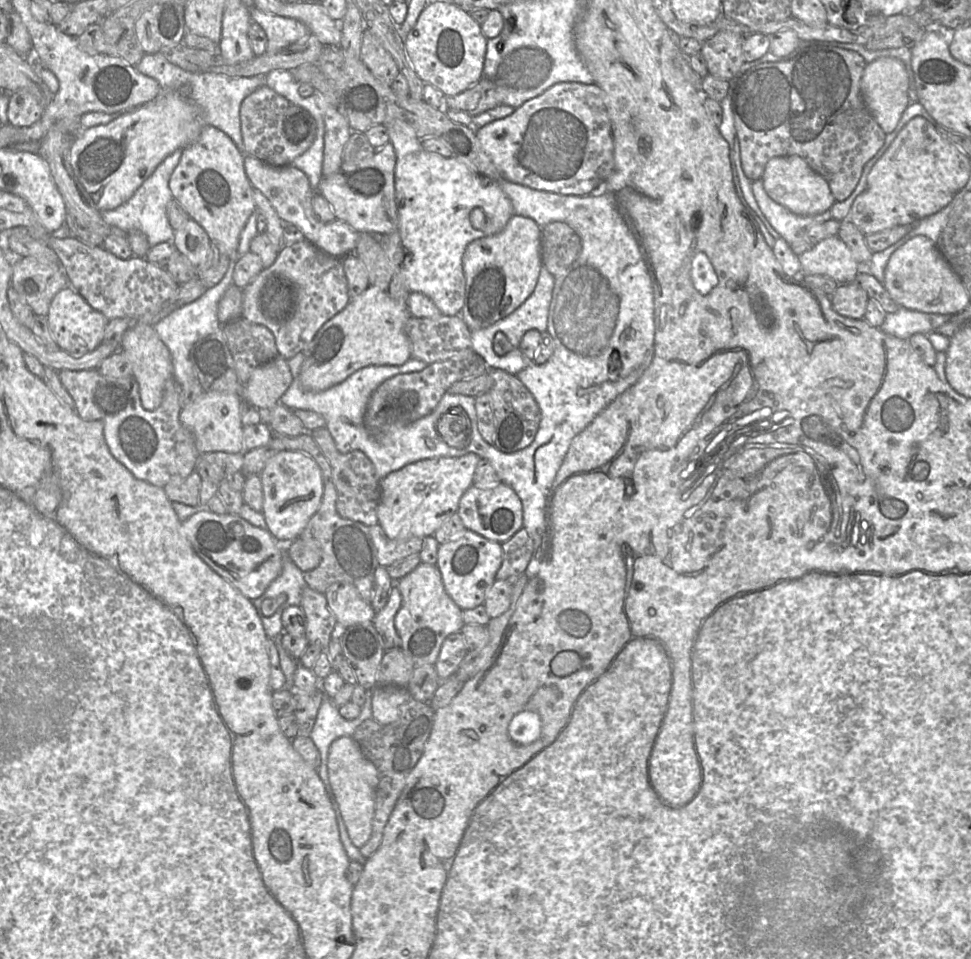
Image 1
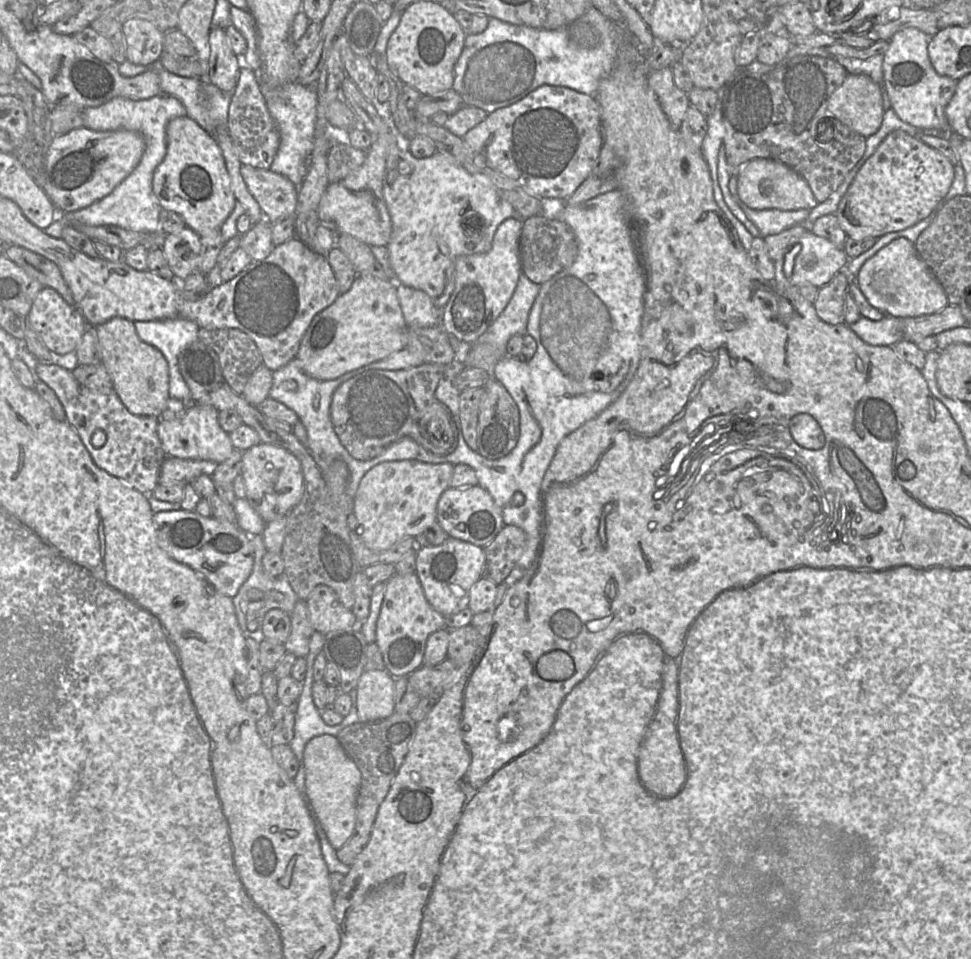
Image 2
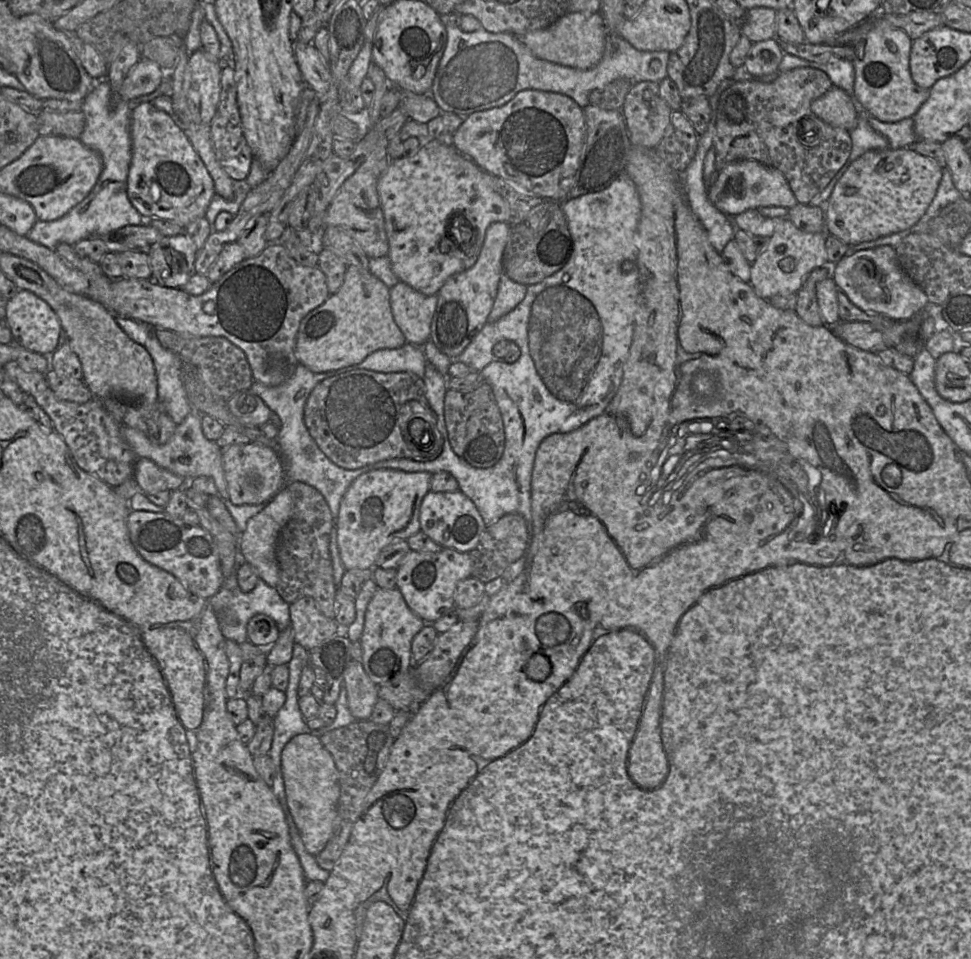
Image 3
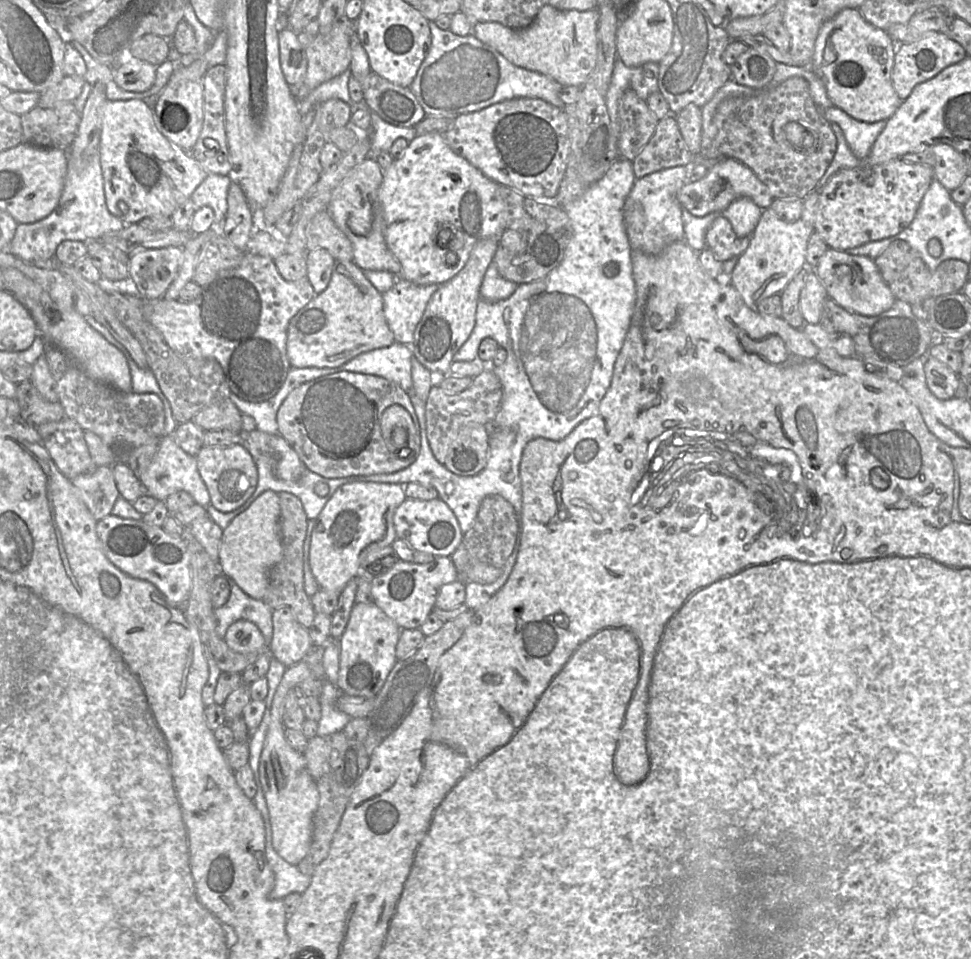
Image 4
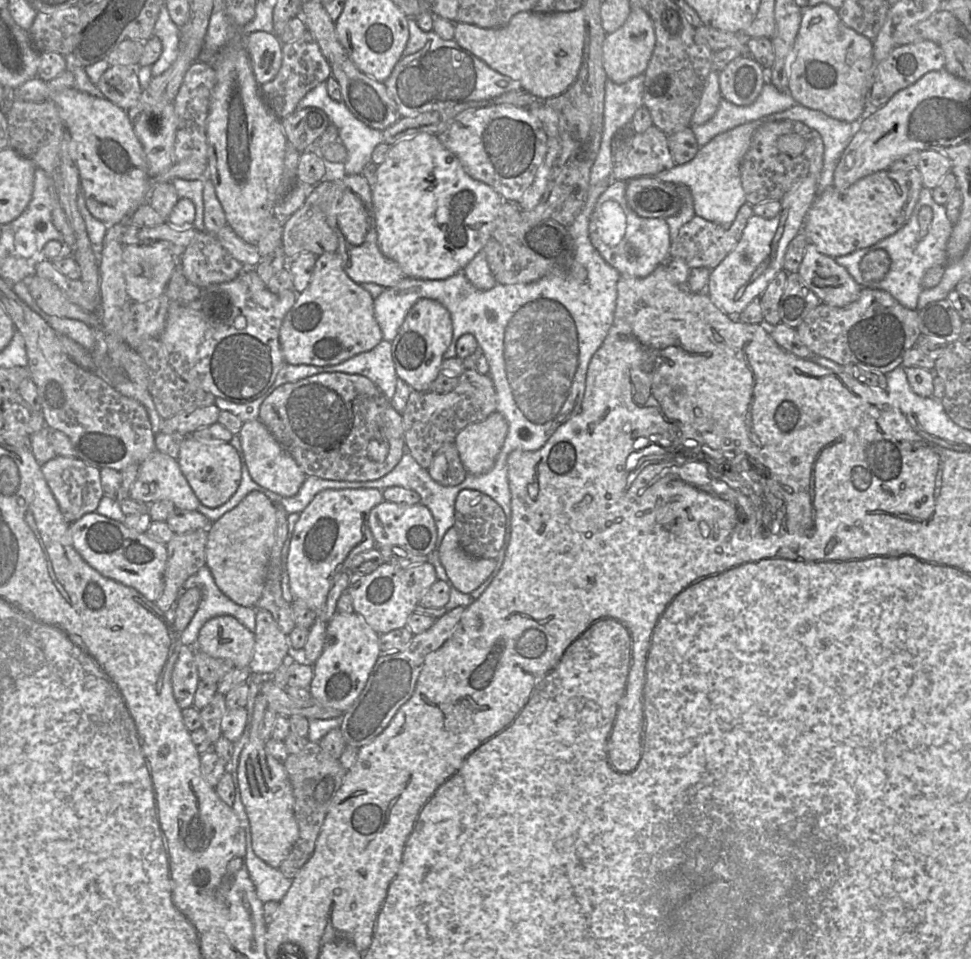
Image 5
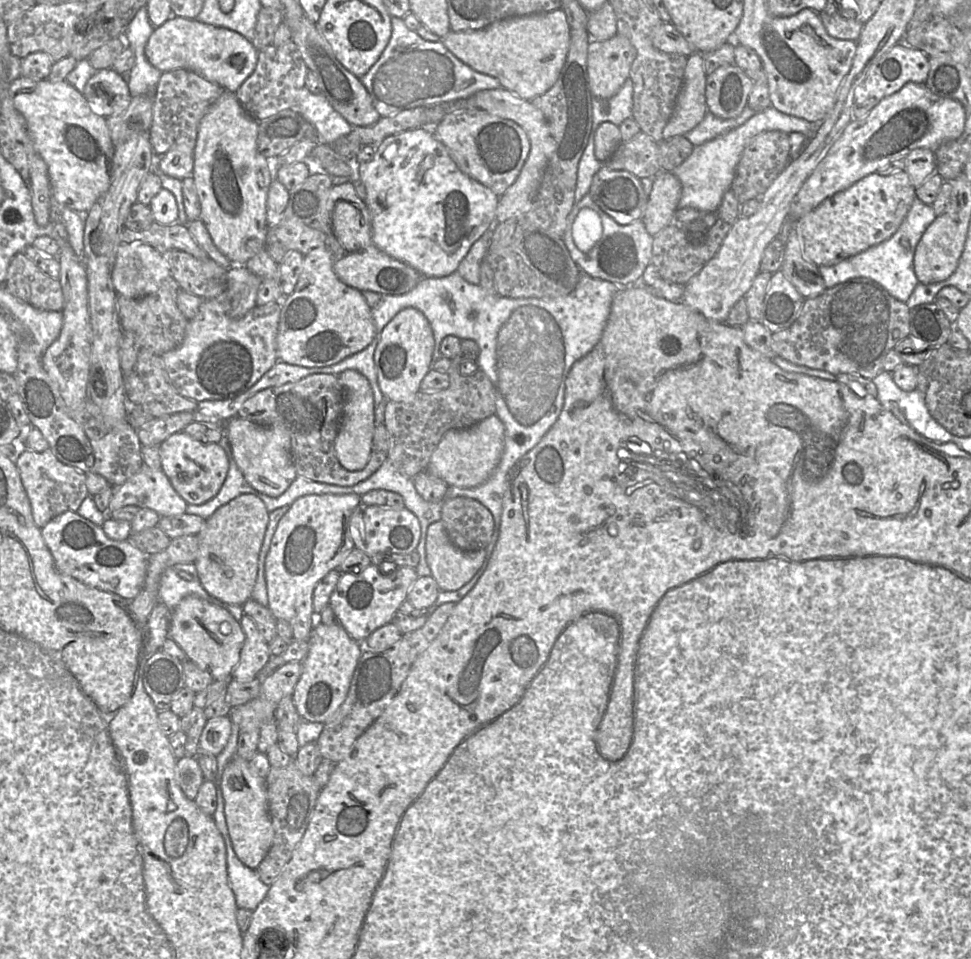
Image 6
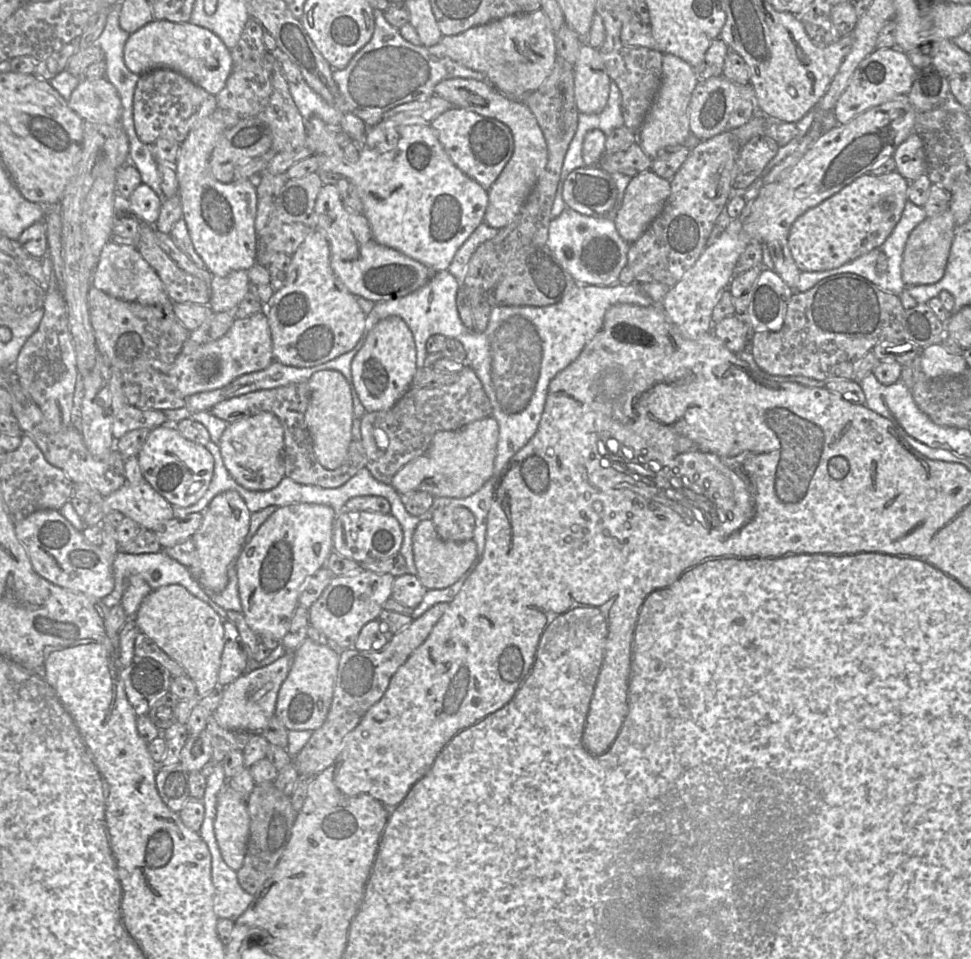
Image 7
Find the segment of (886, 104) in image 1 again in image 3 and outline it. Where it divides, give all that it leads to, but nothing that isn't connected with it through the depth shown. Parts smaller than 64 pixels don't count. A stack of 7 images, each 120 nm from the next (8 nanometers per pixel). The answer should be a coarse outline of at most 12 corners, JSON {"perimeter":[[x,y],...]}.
{"perimeter":[[832,87],[811,106],[832,126],[850,132],[859,109],[852,93]]}

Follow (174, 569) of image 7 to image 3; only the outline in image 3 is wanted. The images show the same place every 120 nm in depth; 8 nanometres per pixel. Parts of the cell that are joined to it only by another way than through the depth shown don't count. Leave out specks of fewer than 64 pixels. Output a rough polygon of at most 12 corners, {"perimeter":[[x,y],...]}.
{"perimeter":[[236,568],[209,599],[224,637],[247,642],[247,624],[265,614],[281,632],[290,604],[264,581],[244,593]]}

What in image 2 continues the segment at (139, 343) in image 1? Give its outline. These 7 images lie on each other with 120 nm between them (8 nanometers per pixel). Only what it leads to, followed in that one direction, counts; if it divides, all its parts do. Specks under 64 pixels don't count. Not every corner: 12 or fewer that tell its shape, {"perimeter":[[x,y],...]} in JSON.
{"perimeter":[[133,321],[94,328],[113,391],[136,416],[170,399],[162,352]]}

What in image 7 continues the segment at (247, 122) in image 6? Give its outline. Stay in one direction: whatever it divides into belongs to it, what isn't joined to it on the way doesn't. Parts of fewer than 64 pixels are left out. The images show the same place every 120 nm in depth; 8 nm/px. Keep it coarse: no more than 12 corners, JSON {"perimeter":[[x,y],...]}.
{"perimeter":[[213,113],[173,164],[194,249],[213,276],[256,263],[251,177],[224,183]]}

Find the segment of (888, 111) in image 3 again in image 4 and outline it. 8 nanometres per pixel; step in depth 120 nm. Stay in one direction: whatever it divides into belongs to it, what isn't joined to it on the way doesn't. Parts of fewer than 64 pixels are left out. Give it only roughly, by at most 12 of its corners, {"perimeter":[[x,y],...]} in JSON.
{"perimeter":[[859,9],[821,26],[809,68],[832,106],[887,121],[897,47]]}

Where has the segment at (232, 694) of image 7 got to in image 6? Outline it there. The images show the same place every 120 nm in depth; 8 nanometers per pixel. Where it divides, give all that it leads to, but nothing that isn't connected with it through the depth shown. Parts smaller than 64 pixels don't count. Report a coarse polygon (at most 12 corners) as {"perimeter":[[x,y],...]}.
{"perimeter":[[301,662],[261,679],[259,695],[228,714],[240,732],[274,720],[292,696]]}

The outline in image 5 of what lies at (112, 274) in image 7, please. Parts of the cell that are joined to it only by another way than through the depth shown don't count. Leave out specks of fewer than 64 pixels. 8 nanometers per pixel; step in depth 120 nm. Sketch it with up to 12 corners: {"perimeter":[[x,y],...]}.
{"perimeter":[[165,244],[123,247],[133,303],[163,293],[177,258]]}

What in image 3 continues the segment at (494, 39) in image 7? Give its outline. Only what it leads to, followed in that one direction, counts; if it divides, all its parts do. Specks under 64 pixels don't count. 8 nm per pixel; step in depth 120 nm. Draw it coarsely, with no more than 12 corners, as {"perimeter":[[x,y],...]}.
{"perimeter":[[599,12],[516,36],[537,58],[582,70],[606,49]]}

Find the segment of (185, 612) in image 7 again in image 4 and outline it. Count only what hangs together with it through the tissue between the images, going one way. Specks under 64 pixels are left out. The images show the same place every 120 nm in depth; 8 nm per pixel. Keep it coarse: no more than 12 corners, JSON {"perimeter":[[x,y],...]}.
{"perimeter":[[238,620],[223,640],[238,653],[259,653],[267,641],[253,622]]}

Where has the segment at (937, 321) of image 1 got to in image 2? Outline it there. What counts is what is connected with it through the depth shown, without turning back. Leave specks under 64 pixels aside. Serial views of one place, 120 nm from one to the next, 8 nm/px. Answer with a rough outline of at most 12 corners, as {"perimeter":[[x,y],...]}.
{"perimeter":[[862,317],[849,327],[869,345],[893,347],[903,319]]}

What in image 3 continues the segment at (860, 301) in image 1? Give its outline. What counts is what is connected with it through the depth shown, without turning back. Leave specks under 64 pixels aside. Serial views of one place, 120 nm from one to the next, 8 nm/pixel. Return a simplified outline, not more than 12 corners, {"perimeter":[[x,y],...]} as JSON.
{"perimeter":[[831,265],[812,270],[797,292],[794,311],[810,326],[824,325],[816,297]]}

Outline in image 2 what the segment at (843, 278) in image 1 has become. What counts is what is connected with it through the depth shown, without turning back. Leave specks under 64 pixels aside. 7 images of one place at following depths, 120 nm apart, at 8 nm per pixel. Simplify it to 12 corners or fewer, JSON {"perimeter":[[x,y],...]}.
{"perimeter":[[811,232],[785,255],[790,285],[821,288],[844,271],[843,248]]}

